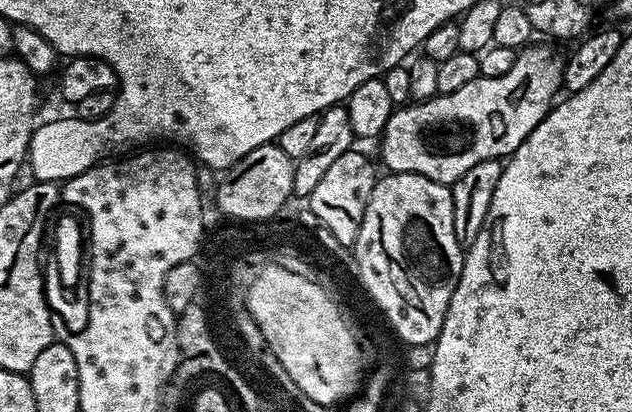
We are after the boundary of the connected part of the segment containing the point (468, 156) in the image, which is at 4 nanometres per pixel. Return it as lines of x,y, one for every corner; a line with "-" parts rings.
546,41
527,45
517,52
515,63
502,76
481,76
460,85
452,93
433,95
422,103
411,102
402,105
391,115
388,125
382,130
382,163
390,173
411,171
428,177
437,183
453,185
457,183
472,165
480,161
502,159
514,154
514,150
536,129
536,125
555,102
554,94
562,87
564,55

